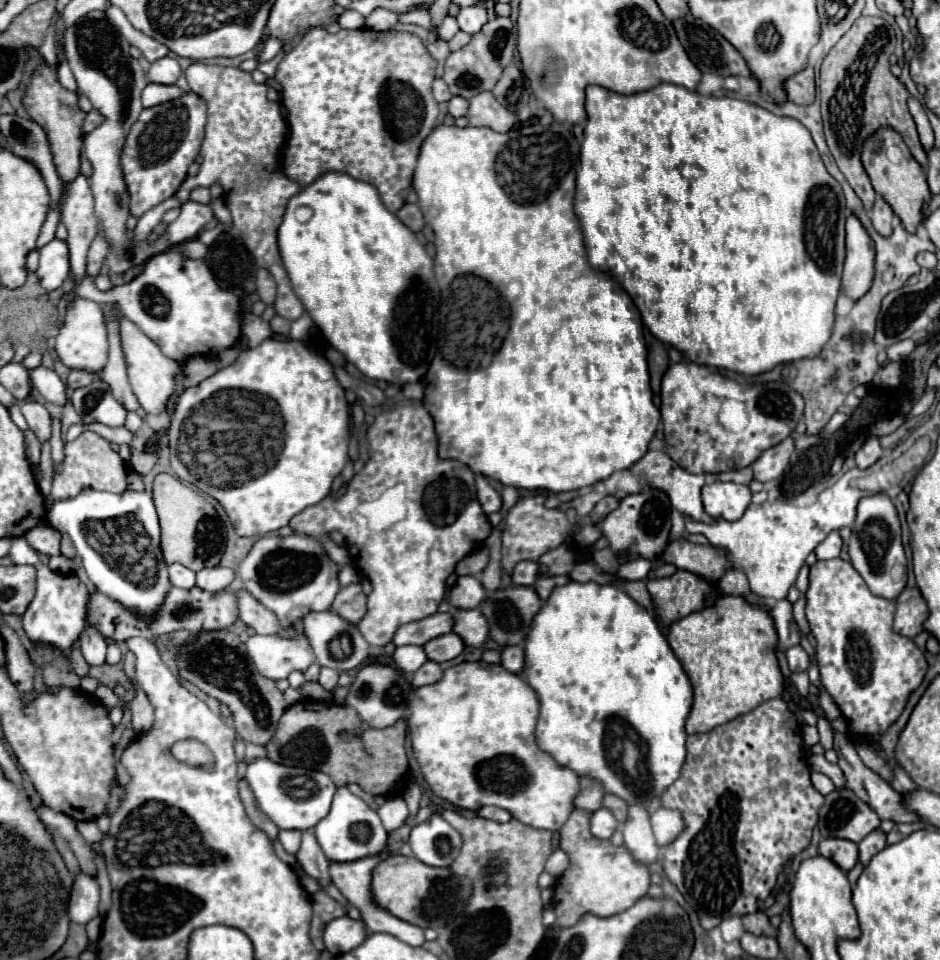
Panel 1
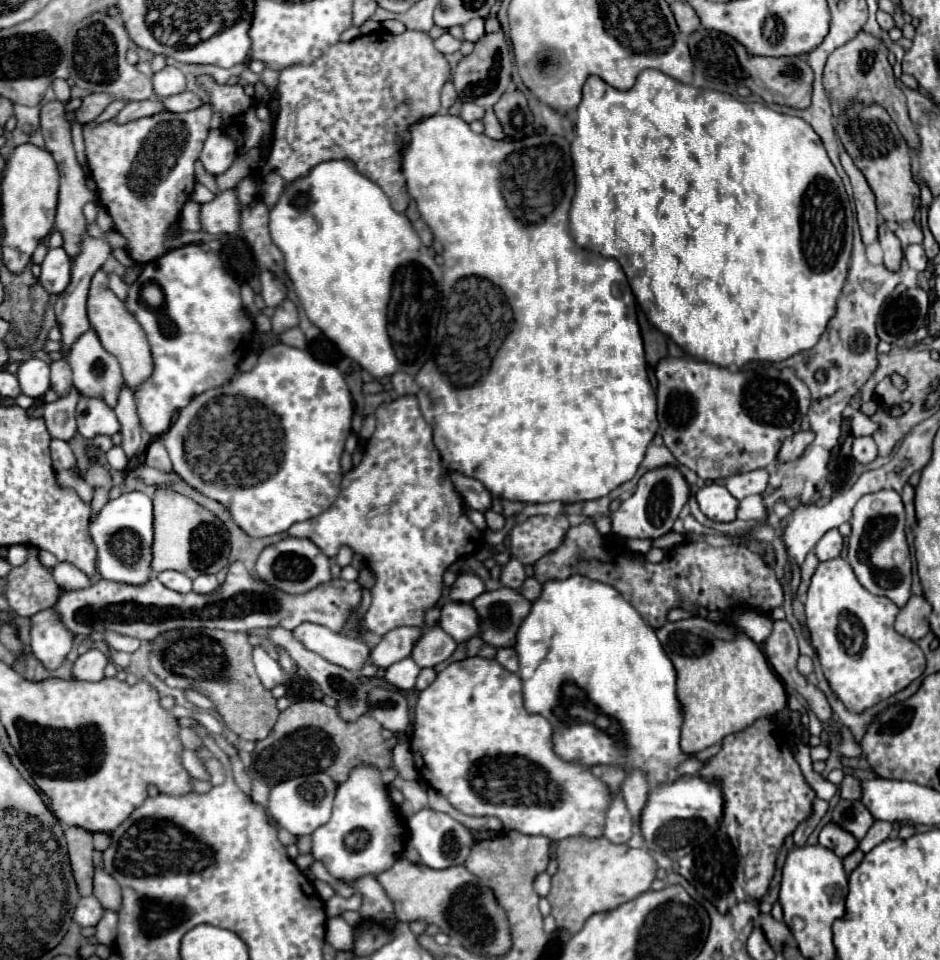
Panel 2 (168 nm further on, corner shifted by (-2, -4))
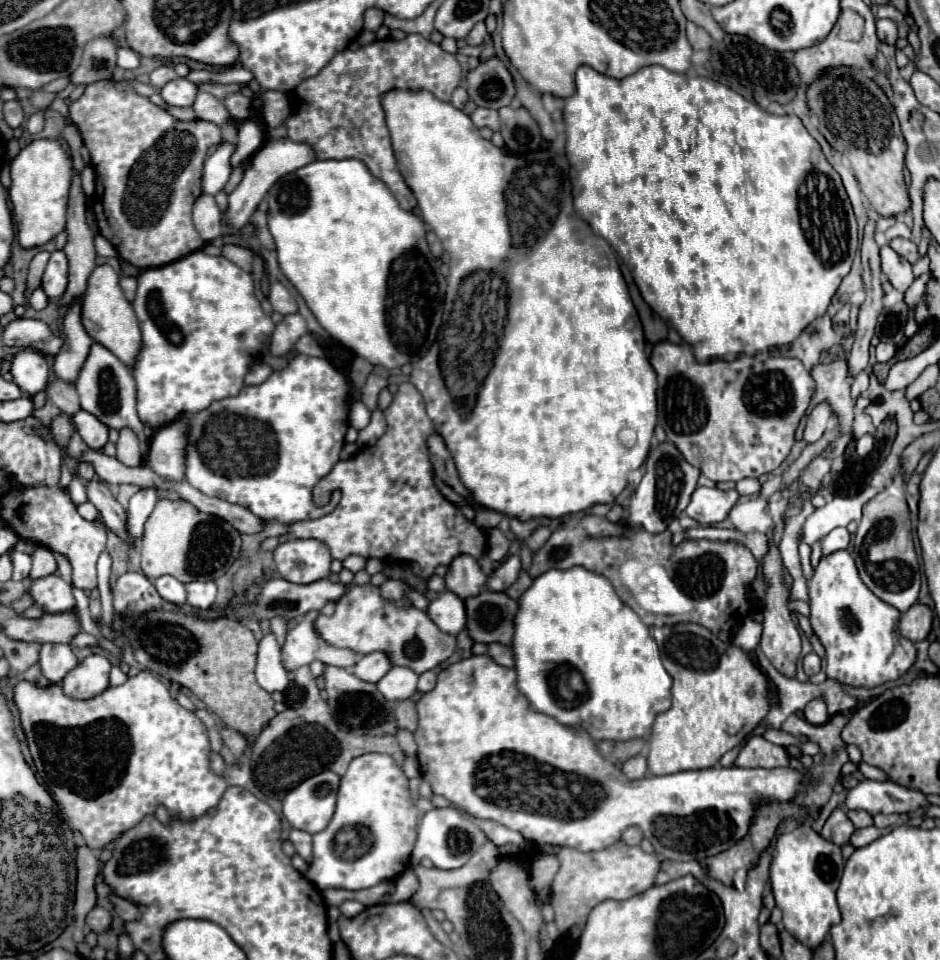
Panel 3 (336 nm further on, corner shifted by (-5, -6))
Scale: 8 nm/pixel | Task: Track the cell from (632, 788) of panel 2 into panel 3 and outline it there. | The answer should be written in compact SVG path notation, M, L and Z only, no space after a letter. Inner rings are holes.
M636 755L628 761L622 763L622 771L624 775L628 775L628 779L642 779L648 773L648 765L646 765L646 757L644 755Z

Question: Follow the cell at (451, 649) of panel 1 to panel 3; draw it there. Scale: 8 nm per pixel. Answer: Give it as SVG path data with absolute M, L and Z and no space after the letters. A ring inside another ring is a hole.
M352 585L348 593L338 601L334 615L318 617L318 631L322 639L338 649L350 649L360 655L382 651L392 665L408 667L414 673L424 673L446 661L456 647L456 637L442 633L432 619L414 605L398 607L380 595L380 587Z

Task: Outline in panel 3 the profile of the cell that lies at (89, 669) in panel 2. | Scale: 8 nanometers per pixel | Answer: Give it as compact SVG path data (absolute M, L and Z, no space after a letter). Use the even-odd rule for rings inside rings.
M90 655L66 675L62 681L62 691L72 699L92 699L108 689L108 673L110 661L102 655Z

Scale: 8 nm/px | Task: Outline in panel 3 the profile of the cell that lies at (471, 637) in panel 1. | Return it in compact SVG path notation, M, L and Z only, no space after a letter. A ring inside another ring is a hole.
M444 591L432 599L426 613L444 633L458 635L464 629L464 601L452 591Z

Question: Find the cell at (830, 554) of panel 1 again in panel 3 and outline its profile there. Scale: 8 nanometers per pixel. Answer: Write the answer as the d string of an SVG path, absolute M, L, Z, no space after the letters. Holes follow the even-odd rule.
M836 527L832 529L824 539L822 539L822 553L824 555L830 555L832 551L838 551L838 549L846 549L850 543L850 533L846 527Z

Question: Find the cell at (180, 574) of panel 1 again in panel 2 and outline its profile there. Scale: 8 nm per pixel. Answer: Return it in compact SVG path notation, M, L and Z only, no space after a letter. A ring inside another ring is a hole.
M163 571L163 573L159 573L157 575L157 579L165 585L165 587L169 587L169 589L173 589L173 591L179 591L179 593L189 593L193 587L193 581L185 575L185 573L179 573L179 571Z

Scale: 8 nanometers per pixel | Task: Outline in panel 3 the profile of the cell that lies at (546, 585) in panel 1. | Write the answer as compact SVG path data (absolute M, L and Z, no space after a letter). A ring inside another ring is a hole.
M522 571L520 575L518 575L518 579L504 591L508 597L512 597L512 599L518 599L528 587L532 585L532 579L530 579L530 575L526 573L526 571Z

